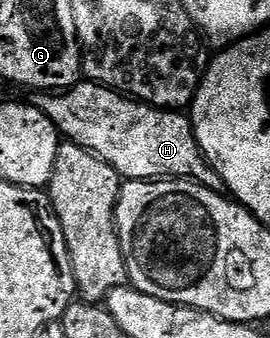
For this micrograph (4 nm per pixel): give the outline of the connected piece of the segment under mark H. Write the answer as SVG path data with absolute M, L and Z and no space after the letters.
M80 82L66 90L54 94L39 94L33 103L41 109L53 122L60 137L66 138L72 144L88 148L95 156L100 156L113 170L119 172L123 180L162 180L164 178L186 178L204 184L214 192L227 192L225 182L215 169L210 167L199 150L195 141L195 129L191 127L190 119L182 111L166 108L153 108L150 104L142 103L134 98L128 98L124 93L114 88L104 88L101 84Z

